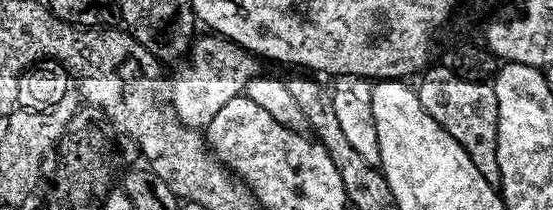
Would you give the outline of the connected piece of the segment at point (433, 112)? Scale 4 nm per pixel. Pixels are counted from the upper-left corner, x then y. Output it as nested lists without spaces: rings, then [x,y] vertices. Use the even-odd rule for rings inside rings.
[[[430,65],[420,78],[421,86],[416,87],[416,92],[423,108],[469,153],[475,168],[483,172],[488,182],[500,183],[499,160],[497,159],[499,104],[495,100],[492,85],[487,82],[463,80],[454,74],[448,65]]]

